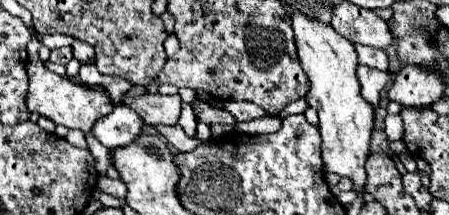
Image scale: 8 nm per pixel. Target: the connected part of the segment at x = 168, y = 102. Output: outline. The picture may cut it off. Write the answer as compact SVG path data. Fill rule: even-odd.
M146 94L140 98L124 96L124 104L136 110L148 126L156 126L156 124L176 126L180 120L180 112L182 112L182 100L178 94L176 96Z

